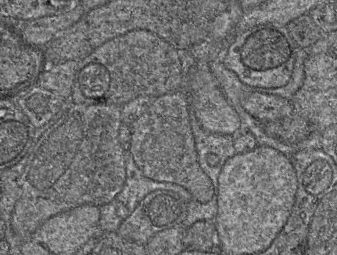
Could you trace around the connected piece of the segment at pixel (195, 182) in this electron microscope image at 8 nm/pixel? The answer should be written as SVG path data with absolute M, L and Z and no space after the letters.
M176 91L155 98L145 113L130 126L129 151L145 176L158 182L181 185L201 203L207 203L212 199L212 181L202 170L198 160L190 123L189 96L186 92Z

